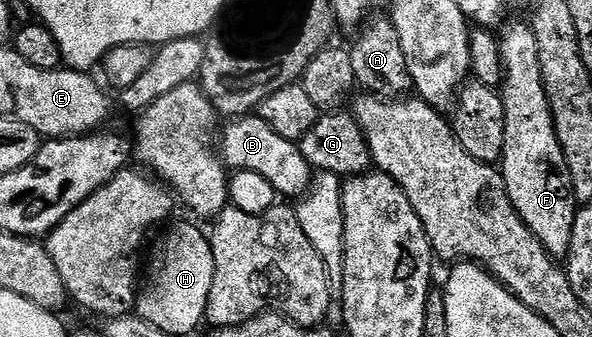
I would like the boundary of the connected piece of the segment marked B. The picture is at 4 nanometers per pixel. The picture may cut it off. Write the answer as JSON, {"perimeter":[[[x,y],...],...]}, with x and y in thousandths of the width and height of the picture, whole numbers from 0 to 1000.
{"perimeter":[[[438,344],[400,347],[383,368],[378,401],[368,409],[368,454],[387,507],[436,510],[436,522],[456,534],[468,579],[480,585],[481,576],[495,593],[520,576],[530,507],[524,487],[517,487],[502,424],[483,415],[483,404],[470,404],[470,392],[463,392],[463,380]]]}

